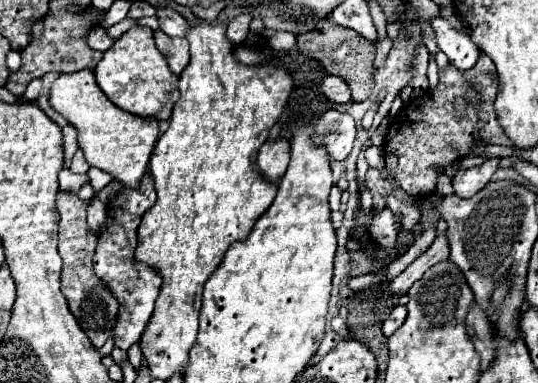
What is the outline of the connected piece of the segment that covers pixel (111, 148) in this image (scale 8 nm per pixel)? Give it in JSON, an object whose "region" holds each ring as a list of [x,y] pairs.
{"region":[[[91,69],[61,75],[51,87],[49,101],[79,131],[77,141],[91,167],[103,169],[115,181],[123,183],[123,187],[133,187],[133,189],[139,187],[139,181],[147,171],[151,151],[159,137],[157,119],[131,115],[119,109],[117,105],[113,105],[111,101],[107,101],[99,85],[95,85]]]}

